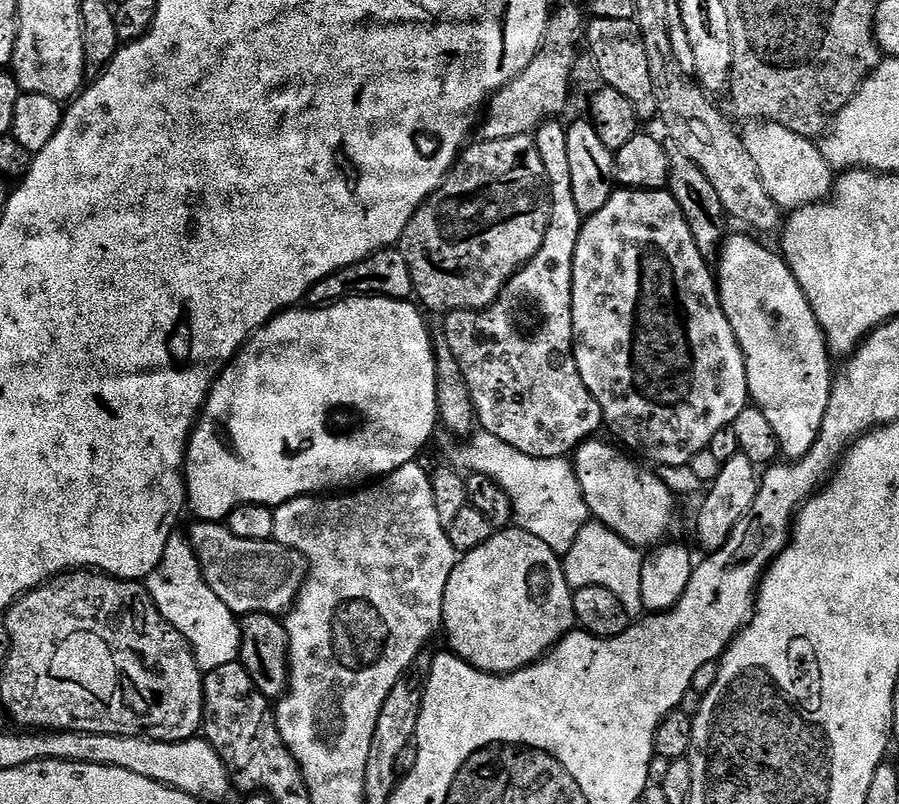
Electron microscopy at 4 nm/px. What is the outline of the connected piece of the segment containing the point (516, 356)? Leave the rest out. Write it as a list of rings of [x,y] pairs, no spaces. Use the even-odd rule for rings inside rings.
[[[551,118],[541,124],[534,132],[534,139],[542,154],[542,164],[546,166],[548,189],[552,195],[552,221],[548,223],[548,229],[538,254],[534,254],[534,258],[530,258],[528,264],[519,268],[508,279],[508,285],[500,291],[499,298],[488,308],[479,308],[476,312],[474,310],[450,312],[442,320],[446,330],[446,339],[450,341],[450,347],[452,347],[454,355],[458,357],[458,366],[462,366],[462,375],[466,378],[466,386],[470,386],[470,398],[474,402],[479,427],[485,432],[494,434],[494,438],[502,438],[502,442],[514,446],[514,450],[518,450],[530,458],[546,458],[547,460],[558,460],[575,453],[584,441],[593,439],[599,433],[596,431],[605,427],[602,406],[598,406],[594,394],[590,394],[586,382],[582,382],[582,374],[578,374],[576,369],[576,359],[572,349],[572,271],[574,270],[574,250],[578,246],[578,234],[580,233],[582,217],[578,205],[574,202],[574,186],[570,186],[570,154],[566,151],[568,130],[563,123],[560,125],[560,122],[559,119]]]

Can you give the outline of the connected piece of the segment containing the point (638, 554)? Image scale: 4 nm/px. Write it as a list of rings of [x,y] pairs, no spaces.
[[[589,522],[578,530],[578,536],[570,546],[570,550],[563,553],[562,563],[566,582],[573,590],[586,586],[602,586],[626,606],[626,614],[636,618],[644,612],[642,606],[642,566],[644,556],[637,545],[623,540],[617,532],[610,530],[602,523]]]

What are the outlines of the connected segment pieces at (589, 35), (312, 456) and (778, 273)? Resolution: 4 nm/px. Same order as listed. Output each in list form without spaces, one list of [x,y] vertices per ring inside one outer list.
[[[618,18],[589,19],[586,24],[586,48],[598,62],[604,84],[618,90],[630,106],[634,106],[637,121],[656,120],[656,91],[650,82],[650,65],[646,63],[646,46],[642,46],[642,34],[635,20]]]
[[[349,296],[347,300],[323,306],[293,306],[262,325],[248,337],[236,357],[217,376],[204,409],[200,411],[200,419],[192,429],[192,437],[188,439],[188,455],[184,458],[187,511],[193,512],[195,519],[200,522],[224,522],[240,504],[275,506],[299,496],[348,490],[361,482],[388,476],[394,470],[413,463],[438,429],[432,334],[429,321],[424,321],[423,315],[425,313],[408,300],[391,300],[385,296]]]
[[[729,235],[721,247],[719,264],[720,269],[717,267],[714,275],[718,281],[720,308],[726,314],[744,355],[751,403],[766,414],[766,422],[770,422],[770,430],[774,430],[778,438],[781,453],[789,461],[801,460],[818,438],[830,402],[834,360],[828,351],[828,340],[802,286],[798,286],[779,251],[771,252],[748,236]]]

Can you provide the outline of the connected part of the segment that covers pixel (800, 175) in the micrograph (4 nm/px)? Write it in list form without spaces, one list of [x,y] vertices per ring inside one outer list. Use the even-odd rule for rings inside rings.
[[[752,122],[748,129],[743,129],[744,145],[750,150],[750,158],[754,158],[754,166],[758,166],[758,174],[762,178],[762,186],[766,186],[766,194],[774,198],[774,202],[782,210],[804,208],[808,204],[819,204],[828,199],[834,187],[834,169],[822,158],[819,147],[809,137],[799,136],[786,126],[778,126],[767,122]]]

